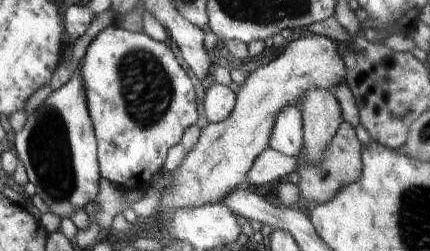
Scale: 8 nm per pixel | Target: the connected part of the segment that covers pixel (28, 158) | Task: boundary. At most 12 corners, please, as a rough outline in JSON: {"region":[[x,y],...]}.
{"region":[[84,62],[29,115],[16,148],[71,219],[103,178]]}

